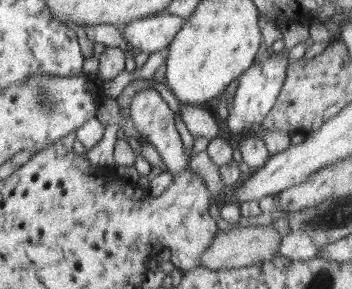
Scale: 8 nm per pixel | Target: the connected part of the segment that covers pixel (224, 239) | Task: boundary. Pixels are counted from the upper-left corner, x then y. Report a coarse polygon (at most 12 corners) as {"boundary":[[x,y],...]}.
{"boundary":[[269,226],[219,230],[200,256],[206,269],[253,266],[279,255]]}

